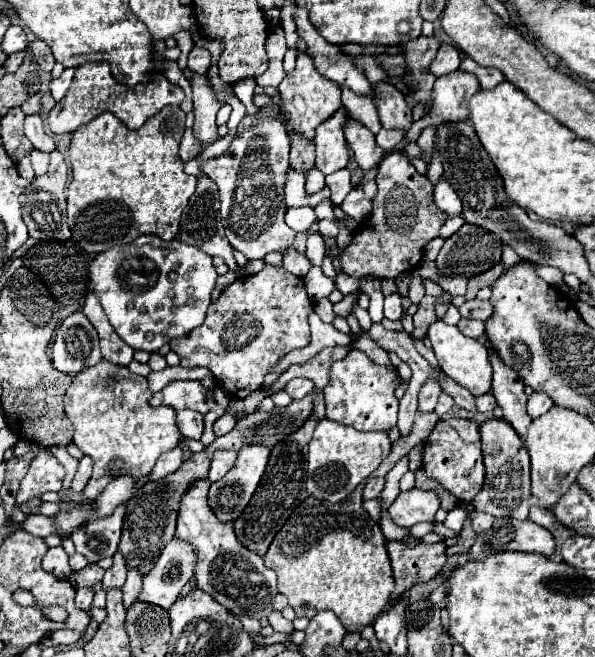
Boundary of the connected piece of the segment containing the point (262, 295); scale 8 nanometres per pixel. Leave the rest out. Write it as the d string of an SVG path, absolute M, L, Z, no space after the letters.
M267 264L261 272L251 276L237 278L231 286L223 290L219 300L209 306L205 322L191 330L185 336L173 338L171 350L179 354L183 368L209 368L217 378L217 384L229 392L231 398L247 398L251 392L259 390L269 370L277 364L279 358L289 354L295 348L303 348L309 344L309 322L307 316L313 310L313 302L305 292L305 284L301 278L289 274L285 268L275 268Z

